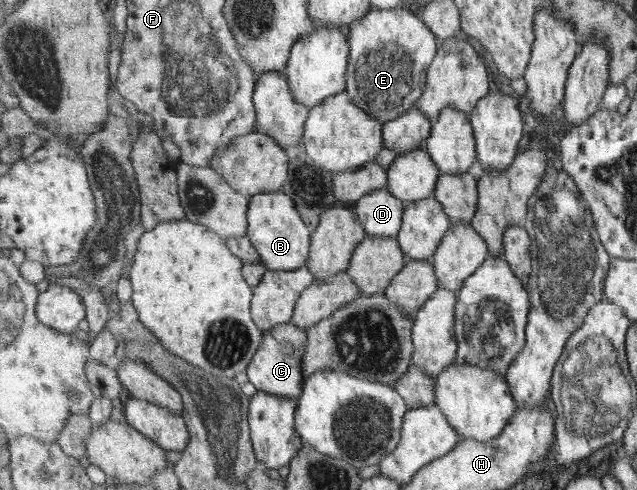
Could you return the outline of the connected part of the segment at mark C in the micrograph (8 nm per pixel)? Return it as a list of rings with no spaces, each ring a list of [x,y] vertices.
[[[292,321],[278,324],[270,331],[266,331],[263,342],[247,369],[247,376],[258,391],[268,394],[298,399],[303,394],[305,377],[303,359],[307,352],[309,337],[306,330],[295,326]]]

